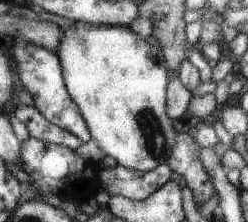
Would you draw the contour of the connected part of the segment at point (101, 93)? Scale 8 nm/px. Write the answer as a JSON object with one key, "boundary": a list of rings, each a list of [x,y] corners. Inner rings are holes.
{"boundary":[[[74,21],[75,27],[61,28],[63,30],[63,38],[61,38],[61,46],[59,46],[60,62],[63,64],[64,81],[69,82],[69,94],[73,94],[73,98],[77,98],[77,106],[81,106],[81,114],[85,114],[85,122],[89,122],[89,130],[93,130],[92,140],[97,142],[99,148],[105,152],[107,156],[115,158],[118,165],[131,168],[131,170],[139,170],[139,172],[149,172],[149,170],[156,169],[157,166],[164,165],[173,152],[173,146],[176,145],[177,132],[173,128],[173,121],[168,115],[168,82],[171,80],[167,63],[163,51],[159,46],[153,45],[149,42],[149,38],[143,38],[141,34],[131,30],[130,27],[125,26],[103,26],[103,24],[79,24]]]}

